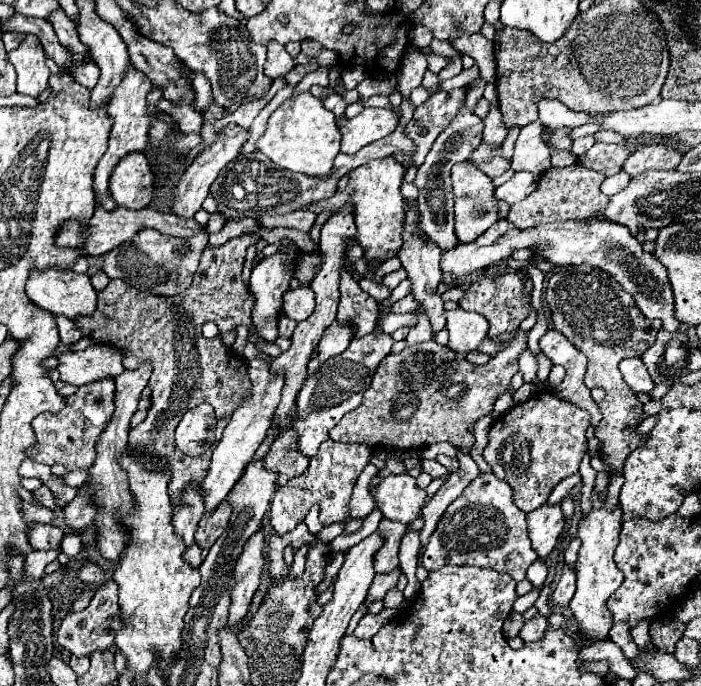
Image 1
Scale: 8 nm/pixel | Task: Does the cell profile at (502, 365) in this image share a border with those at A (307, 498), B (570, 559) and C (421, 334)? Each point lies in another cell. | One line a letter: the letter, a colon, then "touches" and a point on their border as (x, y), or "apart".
A: touches (345, 442)
B: apart
C: touches (420, 342)

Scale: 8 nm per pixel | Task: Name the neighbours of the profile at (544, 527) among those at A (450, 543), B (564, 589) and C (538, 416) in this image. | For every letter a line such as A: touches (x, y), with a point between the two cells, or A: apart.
A: touches (529, 538)
B: apart
C: touches (536, 508)

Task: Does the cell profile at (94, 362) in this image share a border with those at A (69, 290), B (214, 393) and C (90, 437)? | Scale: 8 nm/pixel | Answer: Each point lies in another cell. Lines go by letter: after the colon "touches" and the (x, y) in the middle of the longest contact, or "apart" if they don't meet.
A: apart
B: touches (115, 345)
C: touches (97, 380)

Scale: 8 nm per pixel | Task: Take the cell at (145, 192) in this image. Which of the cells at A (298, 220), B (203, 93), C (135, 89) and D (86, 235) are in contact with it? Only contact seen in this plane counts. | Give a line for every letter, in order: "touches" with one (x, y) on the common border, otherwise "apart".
A: apart
B: apart
C: touches (116, 166)
D: touches (131, 209)

